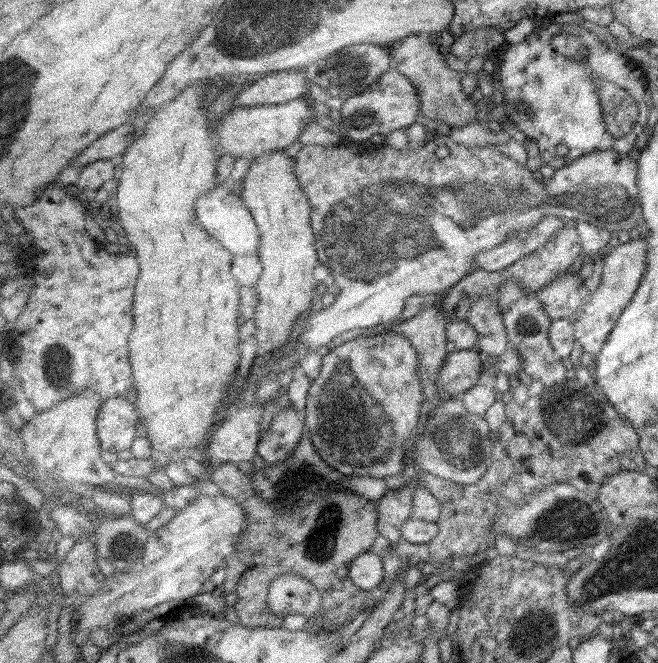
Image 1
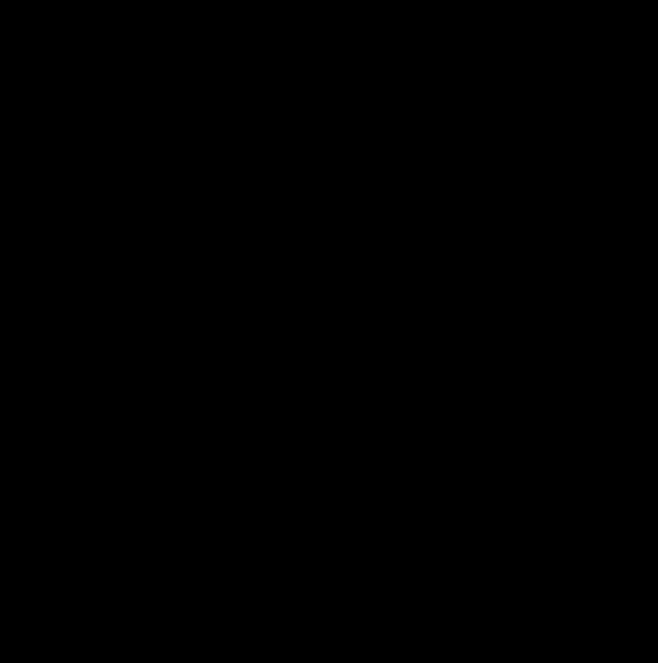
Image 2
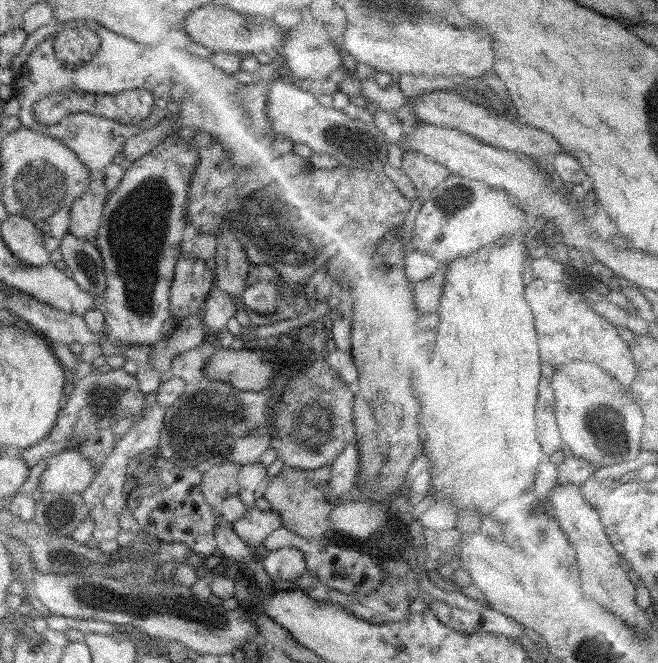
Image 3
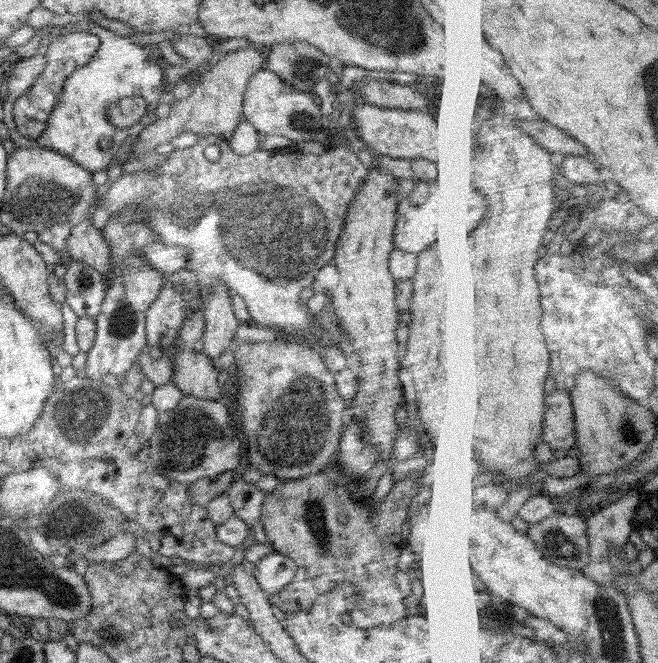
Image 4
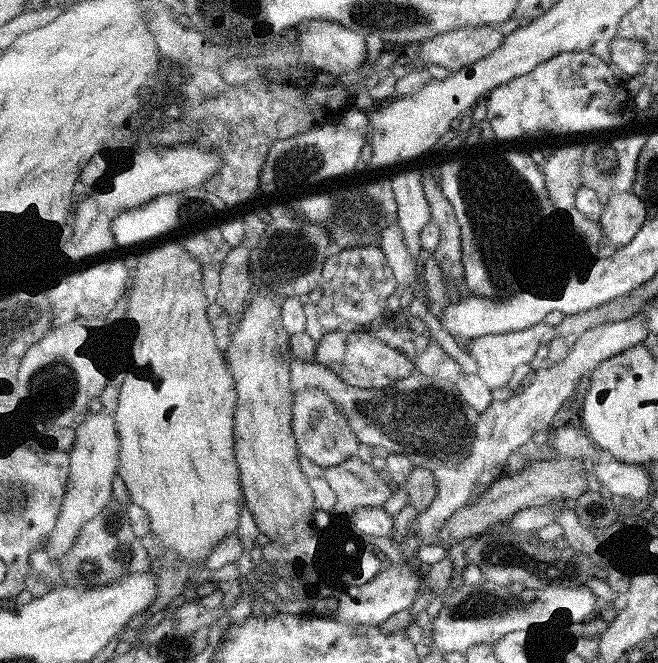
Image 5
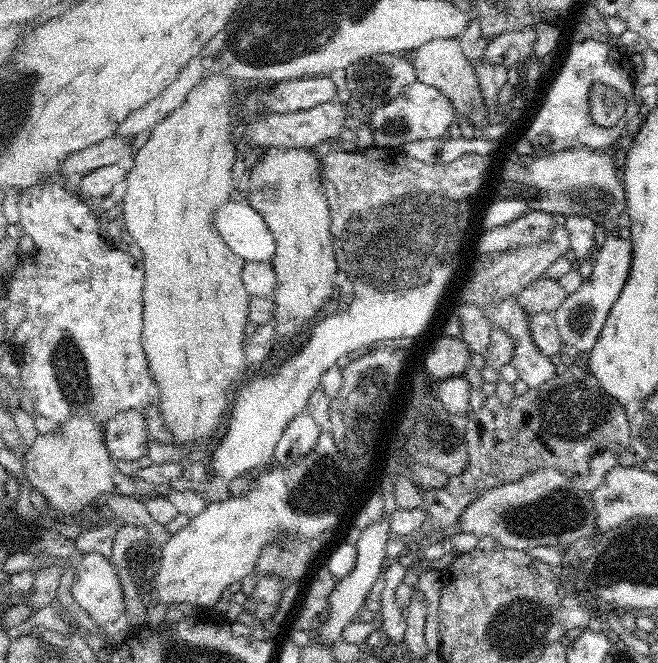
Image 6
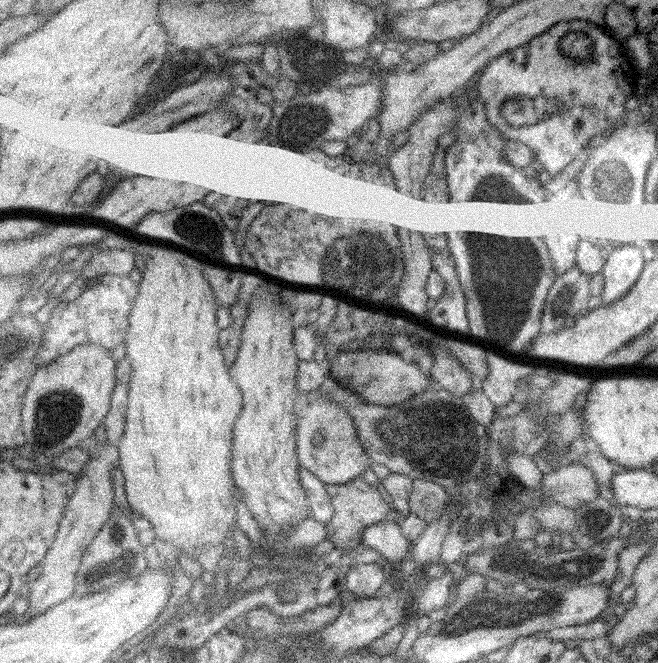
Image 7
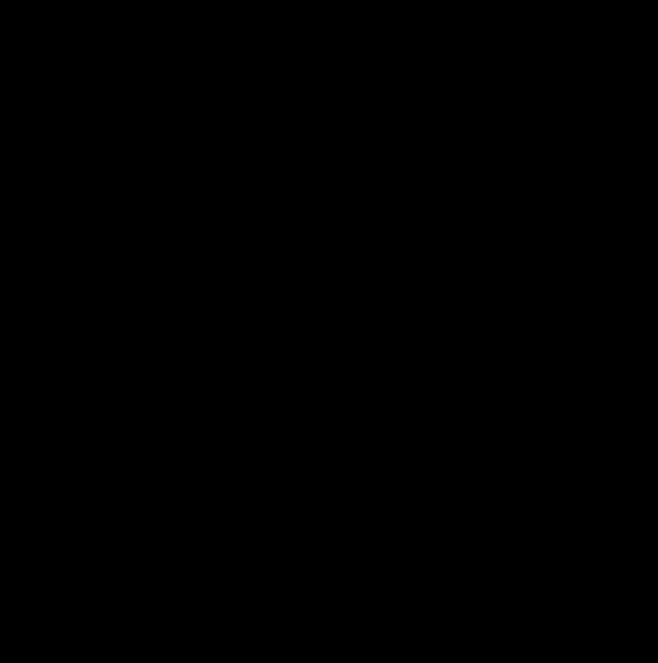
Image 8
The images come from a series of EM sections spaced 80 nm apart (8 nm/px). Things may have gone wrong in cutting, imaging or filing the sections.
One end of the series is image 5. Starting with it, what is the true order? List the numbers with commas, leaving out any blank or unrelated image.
5, 7, 3, 4, 1, 6

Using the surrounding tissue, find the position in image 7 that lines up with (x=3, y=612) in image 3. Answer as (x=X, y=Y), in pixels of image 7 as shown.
(x=649, y=617)

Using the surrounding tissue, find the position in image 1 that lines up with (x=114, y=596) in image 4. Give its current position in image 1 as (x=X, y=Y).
(x=532, y=596)

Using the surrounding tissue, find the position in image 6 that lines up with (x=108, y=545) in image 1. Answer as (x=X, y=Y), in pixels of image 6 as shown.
(x=120, y=551)

